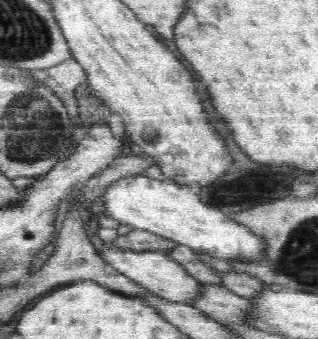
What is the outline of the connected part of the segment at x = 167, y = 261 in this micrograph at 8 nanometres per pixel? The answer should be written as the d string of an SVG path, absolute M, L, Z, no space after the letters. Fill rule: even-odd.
M96 244L96 247L99 256L115 270L129 277L135 283L147 287L149 291L165 300L190 305L191 300L201 296L202 282L185 271L179 261L165 255L164 251L156 251L155 249L128 251L120 248L109 248L105 244Z

